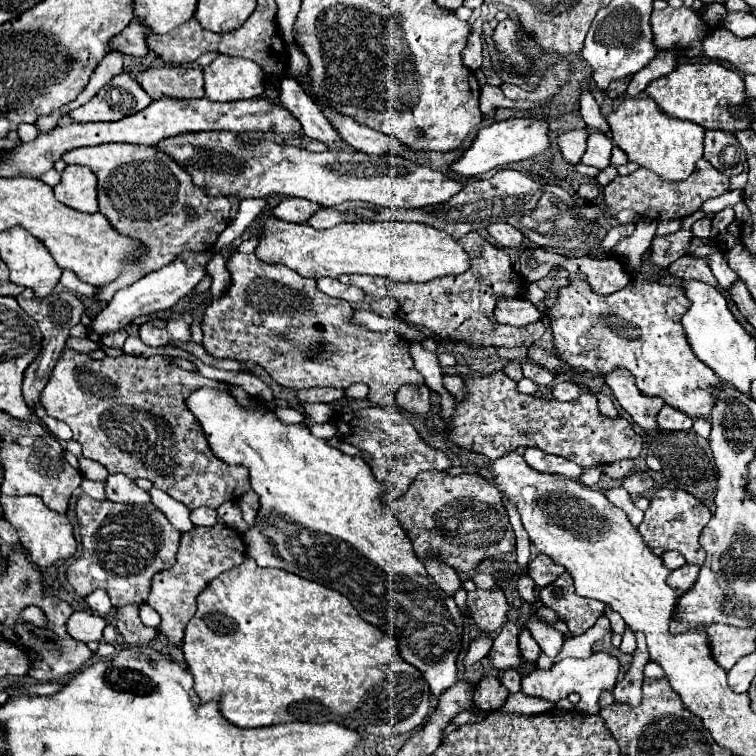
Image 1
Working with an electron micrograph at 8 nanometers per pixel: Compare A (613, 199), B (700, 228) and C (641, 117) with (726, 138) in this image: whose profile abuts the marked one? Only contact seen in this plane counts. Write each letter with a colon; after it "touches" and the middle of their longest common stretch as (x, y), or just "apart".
A: touches (714, 167)
B: apart
C: touches (702, 143)

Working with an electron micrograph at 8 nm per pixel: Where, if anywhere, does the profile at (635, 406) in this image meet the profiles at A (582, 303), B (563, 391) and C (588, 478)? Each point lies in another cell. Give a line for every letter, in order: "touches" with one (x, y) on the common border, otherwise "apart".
A: touches (635, 384)
B: apart
C: apart

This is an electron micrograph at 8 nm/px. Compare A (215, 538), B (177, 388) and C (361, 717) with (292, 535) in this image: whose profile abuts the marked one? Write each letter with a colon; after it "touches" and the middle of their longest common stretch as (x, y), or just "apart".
A: touches (244, 544)
B: touches (205, 432)
C: touches (355, 609)

